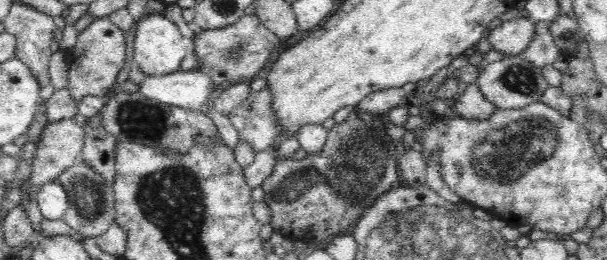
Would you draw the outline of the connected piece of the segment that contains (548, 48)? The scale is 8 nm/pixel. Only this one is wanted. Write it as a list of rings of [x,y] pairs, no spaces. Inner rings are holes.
[[[536,22],[534,24],[534,38],[532,42],[520,52],[520,56],[535,64],[538,68],[544,68],[546,64],[556,62],[556,58],[560,53],[556,46],[555,40],[549,31],[550,22]]]

